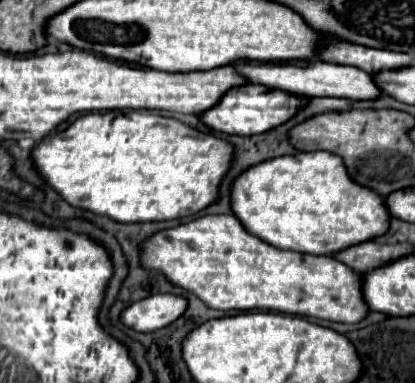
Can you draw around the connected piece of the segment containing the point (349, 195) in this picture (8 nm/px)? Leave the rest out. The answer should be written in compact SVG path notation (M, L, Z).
M299 152L295 156L273 158L249 168L233 184L231 208L251 234L263 238L271 246L315 256L331 256L335 250L343 250L343 246L383 236L391 222L391 214L387 214L387 206L383 206L383 198L371 194L367 186L351 182L351 176L343 166L343 158L331 152Z

